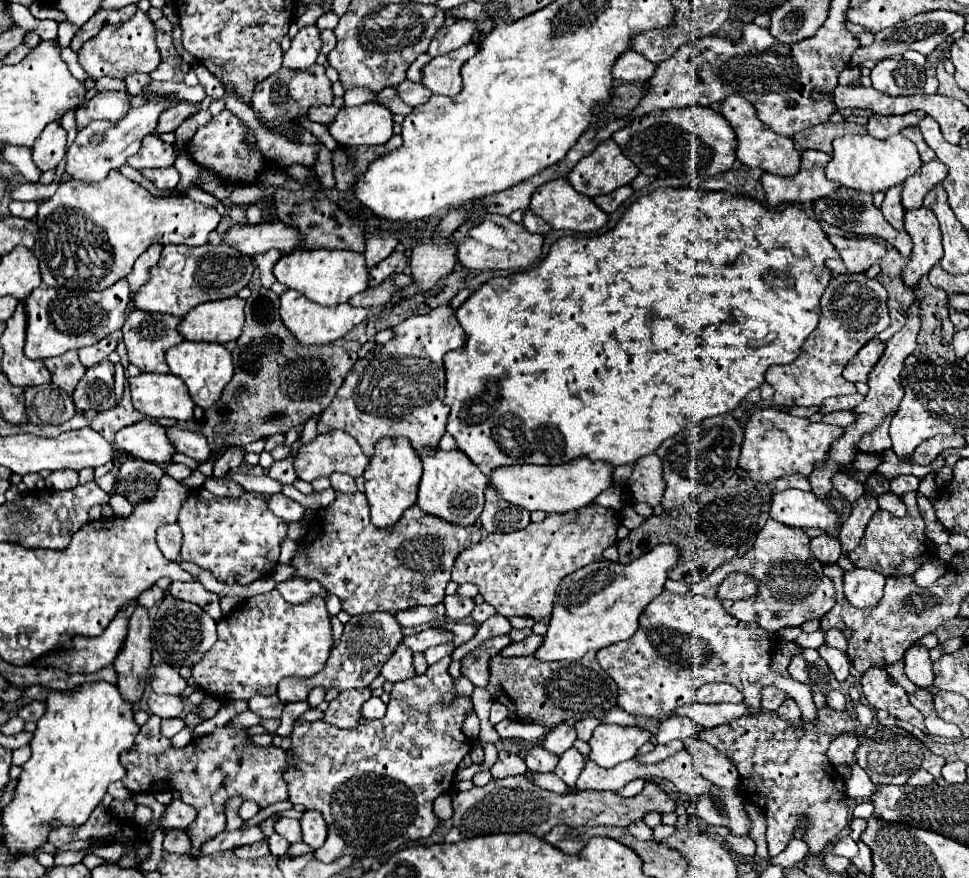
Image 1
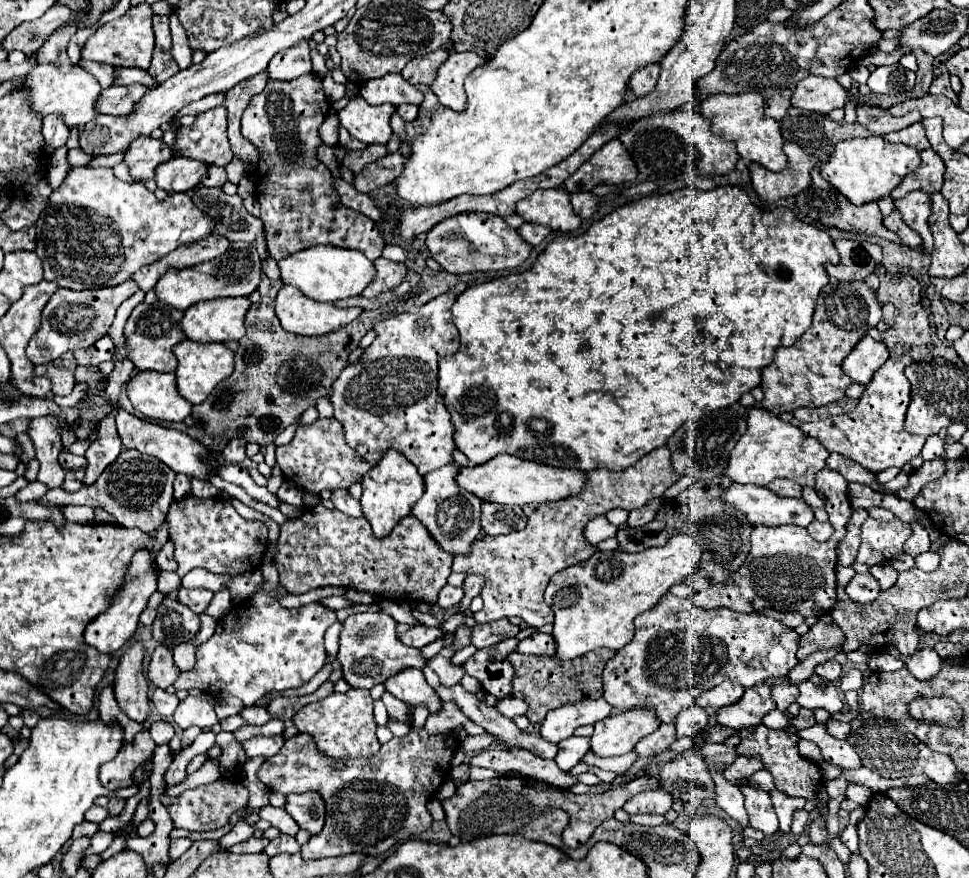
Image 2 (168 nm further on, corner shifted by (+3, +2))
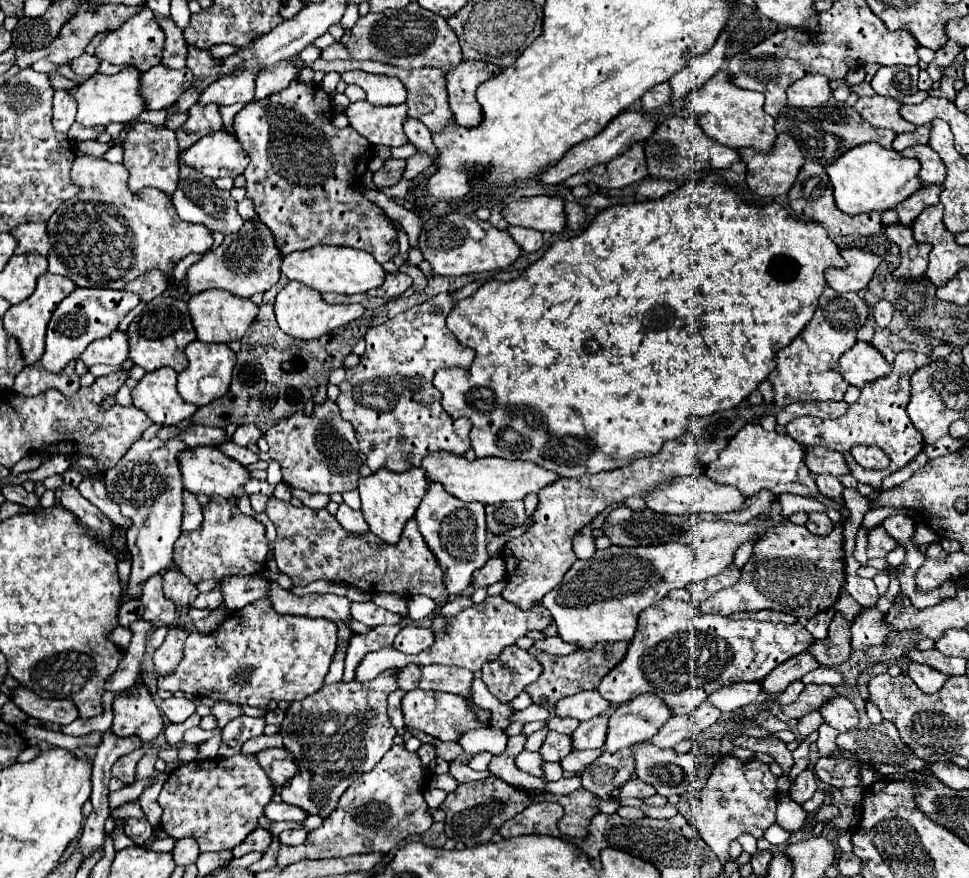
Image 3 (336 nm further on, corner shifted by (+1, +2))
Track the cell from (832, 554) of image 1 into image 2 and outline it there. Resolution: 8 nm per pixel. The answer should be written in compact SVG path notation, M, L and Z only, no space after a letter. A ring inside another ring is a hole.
M814 519L814 523L810 523L810 527L808 527L808 533L816 539L816 541L828 541L830 537L832 537L832 533L834 533L834 529L832 529L832 525L826 521L826 523L822 523L822 521L818 521L818 519Z

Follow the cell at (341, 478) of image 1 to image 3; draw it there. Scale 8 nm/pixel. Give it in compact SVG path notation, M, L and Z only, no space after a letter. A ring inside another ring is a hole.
M342 503L342 505L338 507L336 519L338 519L348 531L354 531L354 533L366 533L366 531L368 531L368 523L364 521L362 511L350 509L346 503Z

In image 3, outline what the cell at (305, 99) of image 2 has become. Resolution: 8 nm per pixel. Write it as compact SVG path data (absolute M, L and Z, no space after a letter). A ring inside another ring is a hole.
M302 81L290 83L284 91L270 95L268 99L254 99L244 105L244 109L236 113L234 129L240 145L250 157L250 163L244 171L246 197L254 203L260 221L272 231L276 247L282 255L310 249L314 245L348 245L370 253L378 263L392 261L398 255L396 231L386 221L382 209L376 203L354 191L354 187L360 183L360 175L366 169L370 145L364 137L360 137L360 133L352 131L352 127L332 127L330 113L330 97L320 93L318 101L318 87L306 85Z

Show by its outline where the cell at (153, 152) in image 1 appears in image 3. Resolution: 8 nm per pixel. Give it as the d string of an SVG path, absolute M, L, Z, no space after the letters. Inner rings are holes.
M138 123L130 129L124 141L124 167L128 169L130 191L140 191L142 187L156 187L168 195L178 183L178 143L176 135L168 127L154 127L150 123Z

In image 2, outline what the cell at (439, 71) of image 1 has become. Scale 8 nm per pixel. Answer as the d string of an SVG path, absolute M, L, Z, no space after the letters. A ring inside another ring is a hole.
M452 51L450 57L440 65L438 77L432 83L432 93L444 107L452 111L466 109L466 93L464 93L464 79L474 71L474 67L482 67L486 63L484 57L476 53L456 53Z

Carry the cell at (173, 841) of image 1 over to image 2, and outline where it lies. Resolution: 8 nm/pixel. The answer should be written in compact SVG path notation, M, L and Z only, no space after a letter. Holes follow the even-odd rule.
M172 839L170 841L170 859L176 861L182 853L186 853L192 847L192 839Z

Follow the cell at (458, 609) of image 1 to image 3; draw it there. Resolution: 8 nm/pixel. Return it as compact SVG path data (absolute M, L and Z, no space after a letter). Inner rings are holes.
M430 483L418 511L416 521L418 529L424 535L426 545L438 557L444 571L444 587L450 595L458 597L468 585L470 577L476 569L480 569L486 561L486 521L484 521L484 505L480 503L464 503L450 495L442 483Z

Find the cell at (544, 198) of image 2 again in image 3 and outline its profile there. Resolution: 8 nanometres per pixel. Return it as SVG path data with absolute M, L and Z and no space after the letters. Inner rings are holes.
M536 195L510 203L502 209L510 225L538 229L542 233L562 233L566 229L564 199L558 195Z

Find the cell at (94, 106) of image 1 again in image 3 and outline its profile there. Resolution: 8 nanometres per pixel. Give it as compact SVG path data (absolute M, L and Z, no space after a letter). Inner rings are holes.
M160 65L152 67L140 79L140 97L144 99L146 109L158 111L172 105L180 97L180 87L184 87L188 79L192 79L192 71L186 67L180 71Z

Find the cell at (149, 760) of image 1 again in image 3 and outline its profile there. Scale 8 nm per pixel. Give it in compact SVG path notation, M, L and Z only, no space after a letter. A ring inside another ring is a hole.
M144 747L120 757L114 765L112 765L112 777L120 779L124 785L130 785L134 781L134 767L140 761L140 757L144 755Z

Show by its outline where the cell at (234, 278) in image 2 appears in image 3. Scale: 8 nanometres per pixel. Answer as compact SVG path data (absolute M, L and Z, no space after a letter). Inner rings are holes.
M246 221L240 233L224 237L218 249L206 253L202 261L198 261L188 269L188 275L184 279L186 293L198 295L206 289L224 289L238 297L252 297L254 293L264 293L278 283L280 263L282 263L282 255L280 251L276 251L276 245L274 245L272 233L268 233L268 227Z

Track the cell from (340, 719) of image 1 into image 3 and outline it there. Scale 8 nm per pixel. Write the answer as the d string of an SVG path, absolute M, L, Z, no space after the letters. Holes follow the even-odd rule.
M388 669L384 673L380 673L376 679L372 679L370 683L332 683L322 687L320 691L316 691L310 697L304 697L302 701L294 701L288 709L286 709L286 719L282 723L280 733L284 735L284 747L288 747L294 755L294 759L300 765L300 775L296 775L294 779L290 779L280 795L284 803L296 805L300 809L304 809L308 815L322 815L324 819L336 809L340 795L346 791L346 787L364 771L370 771L382 757L384 753L392 747L392 739L396 735L396 729L390 725L388 715L386 715L386 697L388 693L392 693L398 685L396 679L392 677L390 671L396 669Z

